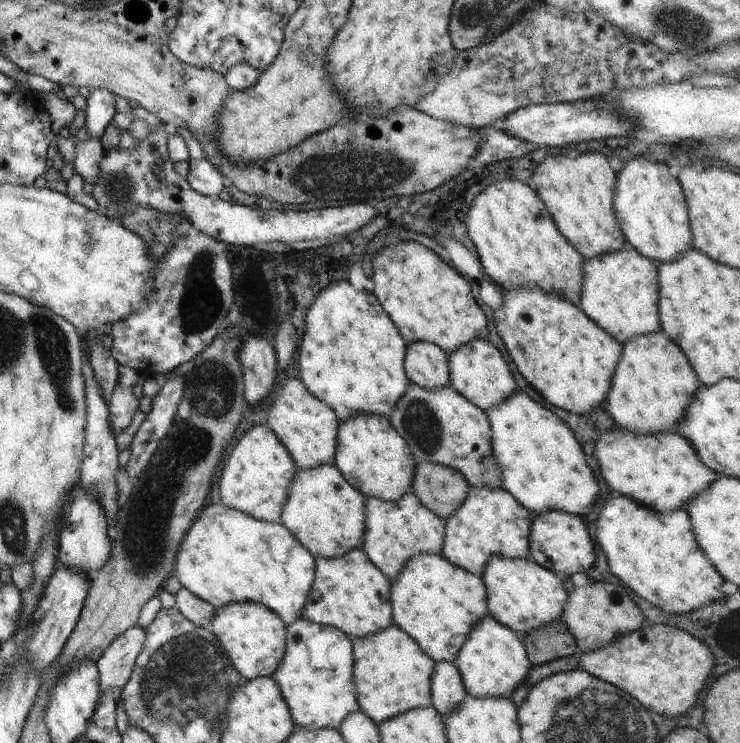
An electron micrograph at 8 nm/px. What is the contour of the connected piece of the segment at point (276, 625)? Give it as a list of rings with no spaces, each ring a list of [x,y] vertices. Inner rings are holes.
[[[252,601],[230,603],[216,610],[210,631],[216,635],[221,646],[228,653],[237,672],[248,681],[258,677],[271,677],[278,665],[283,661],[286,650],[285,636],[287,626],[281,621],[281,618],[268,607]]]

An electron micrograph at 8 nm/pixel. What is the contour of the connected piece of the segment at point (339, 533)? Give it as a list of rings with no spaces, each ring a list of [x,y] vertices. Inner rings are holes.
[[[334,464],[315,469],[298,469],[293,478],[282,514],[282,524],[312,556],[335,559],[363,546],[366,497],[352,488]]]

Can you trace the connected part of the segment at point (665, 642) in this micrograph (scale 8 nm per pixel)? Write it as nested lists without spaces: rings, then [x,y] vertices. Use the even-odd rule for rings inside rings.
[[[648,624],[642,626],[642,628],[630,634],[616,637],[604,648],[583,655],[578,653],[577,656],[581,670],[596,678],[605,680],[613,686],[624,689],[642,706],[646,706],[652,712],[656,712],[660,716],[666,716],[666,718],[684,716],[684,714],[688,714],[694,708],[698,695],[702,692],[702,688],[706,686],[708,674],[710,674],[710,670],[714,666],[712,652],[708,650],[706,644],[694,638],[689,632],[668,625]]]

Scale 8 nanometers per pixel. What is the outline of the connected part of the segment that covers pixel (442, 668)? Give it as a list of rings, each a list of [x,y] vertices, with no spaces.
[[[435,662],[431,678],[433,707],[444,717],[451,715],[467,697],[460,671],[454,663]]]

